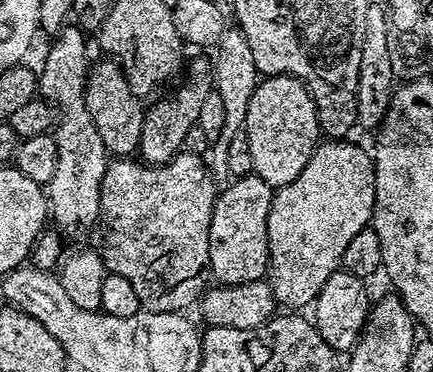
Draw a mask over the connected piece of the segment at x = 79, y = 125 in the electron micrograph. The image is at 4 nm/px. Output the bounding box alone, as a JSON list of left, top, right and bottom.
[37,23,111,236]

